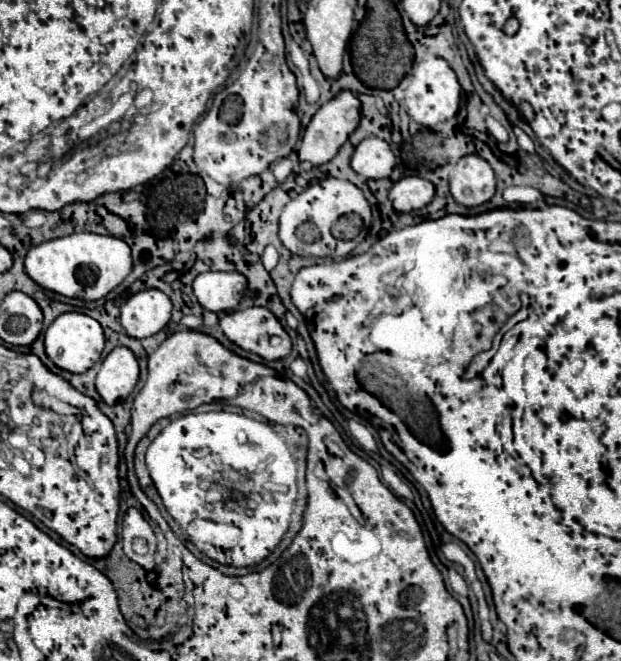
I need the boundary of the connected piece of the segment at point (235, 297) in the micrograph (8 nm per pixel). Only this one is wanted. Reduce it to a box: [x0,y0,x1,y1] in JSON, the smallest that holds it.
[194,271,248,311]

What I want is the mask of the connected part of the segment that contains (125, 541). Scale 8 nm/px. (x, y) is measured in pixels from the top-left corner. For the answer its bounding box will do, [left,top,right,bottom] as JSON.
[121,509,156,571]

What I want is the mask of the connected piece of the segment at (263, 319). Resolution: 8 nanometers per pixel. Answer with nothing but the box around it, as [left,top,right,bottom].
[220,307,290,361]

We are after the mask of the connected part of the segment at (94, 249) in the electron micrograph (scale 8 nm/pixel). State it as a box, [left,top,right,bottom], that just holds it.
[26,233,132,301]

